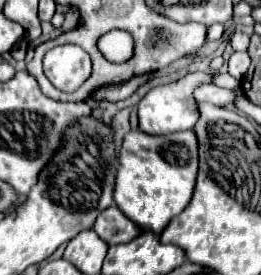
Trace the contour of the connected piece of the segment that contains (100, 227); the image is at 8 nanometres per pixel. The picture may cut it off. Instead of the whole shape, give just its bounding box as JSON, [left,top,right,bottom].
[93,206,141,246]

